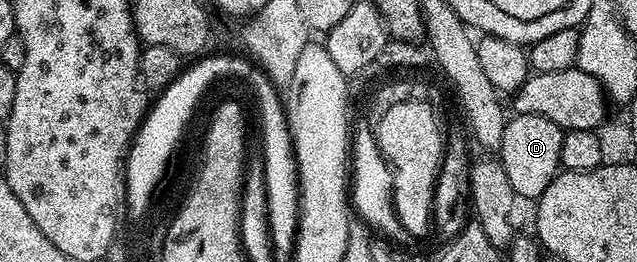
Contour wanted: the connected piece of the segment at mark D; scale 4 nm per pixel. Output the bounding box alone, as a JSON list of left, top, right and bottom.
[499,114,565,200]

